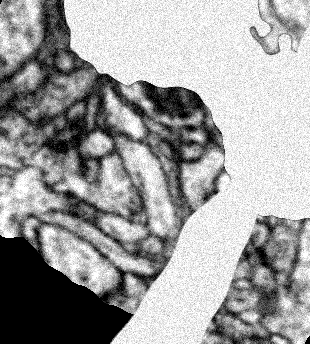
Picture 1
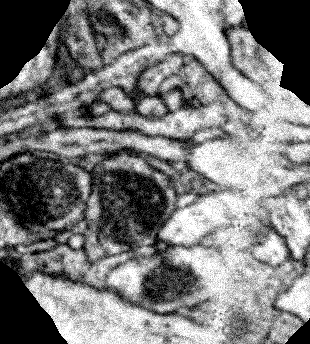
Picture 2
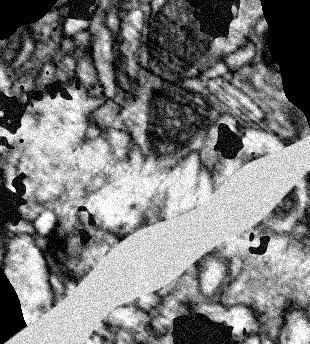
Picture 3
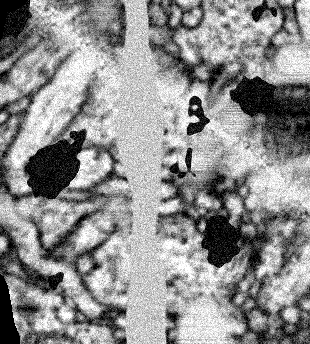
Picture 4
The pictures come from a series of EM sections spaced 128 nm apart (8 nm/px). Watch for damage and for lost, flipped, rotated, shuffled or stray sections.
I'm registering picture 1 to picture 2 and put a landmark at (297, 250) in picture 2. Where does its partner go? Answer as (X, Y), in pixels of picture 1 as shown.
(283, 249)

